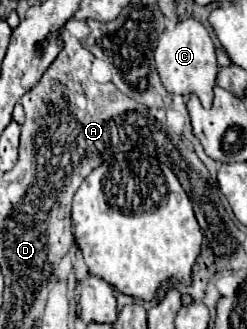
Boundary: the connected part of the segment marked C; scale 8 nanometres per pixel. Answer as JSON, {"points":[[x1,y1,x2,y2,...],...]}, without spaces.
{"points":[[184,19,168,25,164,33,158,37,158,47,154,49,154,61,168,93,180,93,180,95,196,93,204,107,212,105,214,97,212,87,216,83,218,63,214,55,214,43,200,21]]}

